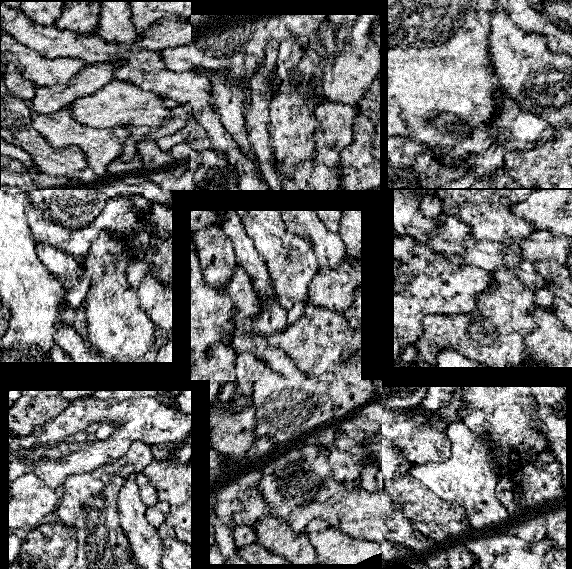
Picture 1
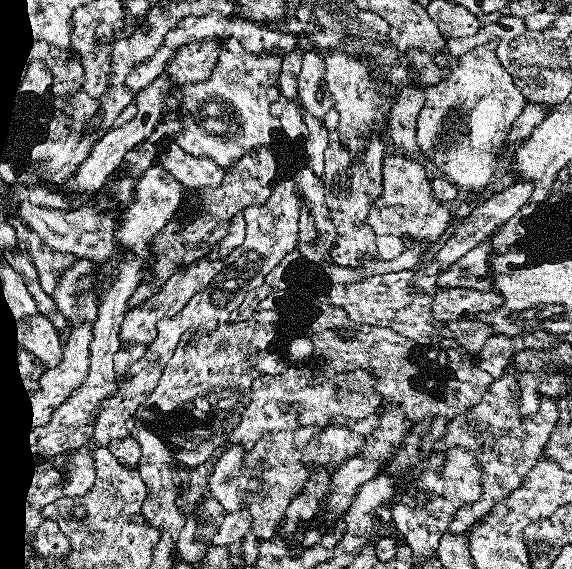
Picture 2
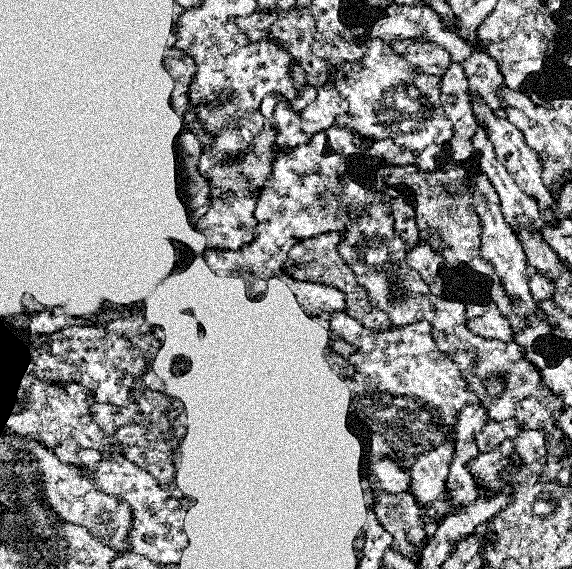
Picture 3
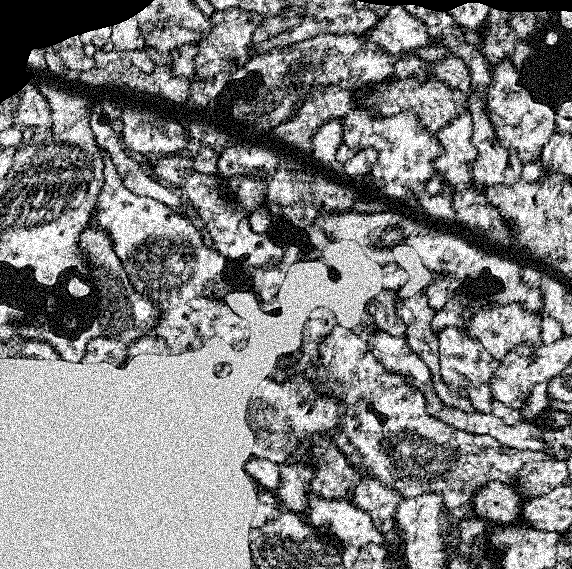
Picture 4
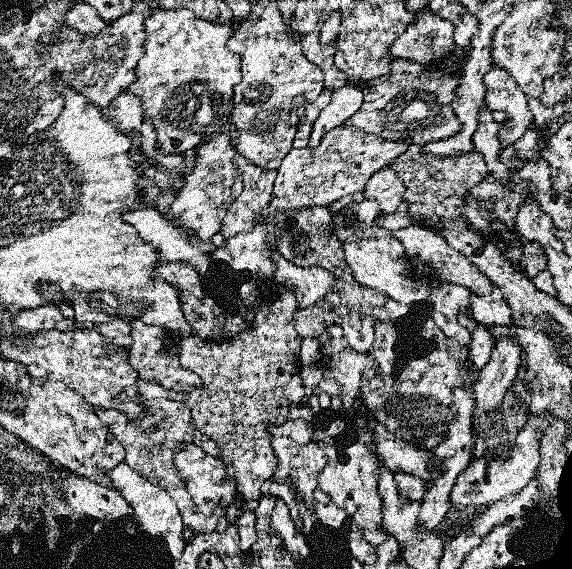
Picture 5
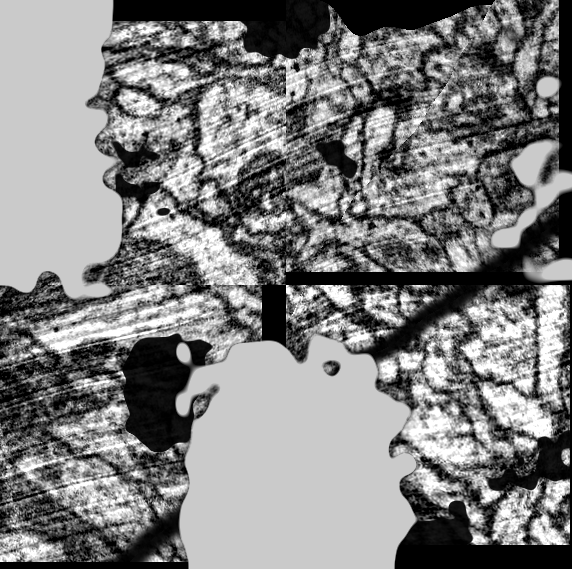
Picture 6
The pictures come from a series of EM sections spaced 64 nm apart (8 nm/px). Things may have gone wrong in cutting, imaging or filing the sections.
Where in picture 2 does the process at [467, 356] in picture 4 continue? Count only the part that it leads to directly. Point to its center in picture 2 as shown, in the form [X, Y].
[141, 323]

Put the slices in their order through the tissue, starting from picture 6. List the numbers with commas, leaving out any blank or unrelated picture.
6, 5, 3, 2, 1, 4

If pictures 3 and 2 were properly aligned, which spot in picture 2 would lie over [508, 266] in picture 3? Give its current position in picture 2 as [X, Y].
[112, 291]

